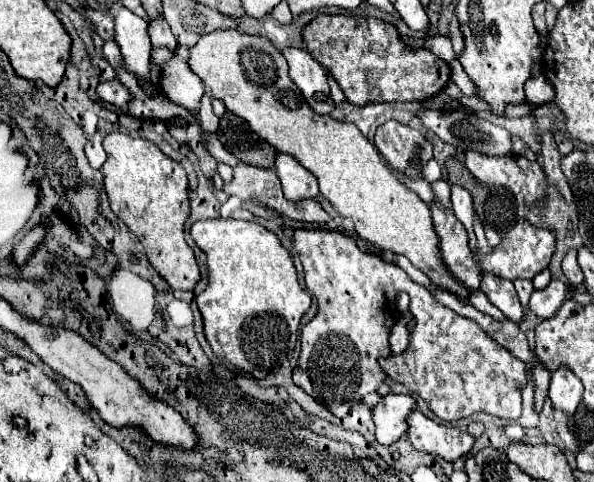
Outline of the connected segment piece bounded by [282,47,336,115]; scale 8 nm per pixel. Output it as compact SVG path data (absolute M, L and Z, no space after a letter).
M288 47L282 51L282 55L286 57L288 67L290 67L290 79L302 91L308 105L316 113L330 115L336 105L334 105L334 99L330 95L328 75L320 67L320 63L314 61L308 55L308 51L304 51L300 47Z

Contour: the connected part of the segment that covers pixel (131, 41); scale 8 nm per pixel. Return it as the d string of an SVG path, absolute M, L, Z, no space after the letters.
M120 7L114 19L116 43L124 55L124 65L137 78L150 82L151 41L148 34L148 21L134 15L130 9Z

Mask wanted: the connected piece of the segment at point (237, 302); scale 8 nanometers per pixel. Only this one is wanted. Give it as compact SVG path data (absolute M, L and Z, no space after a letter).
M204 219L192 225L190 235L208 257L208 287L198 295L198 309L204 317L204 333L214 355L244 369L254 379L268 377L294 351L300 319L312 303L310 295L298 285L290 253L272 231L252 221Z

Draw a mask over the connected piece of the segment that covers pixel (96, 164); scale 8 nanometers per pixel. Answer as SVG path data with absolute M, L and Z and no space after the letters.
M96 133L88 143L86 143L86 157L94 169L100 169L106 161L106 153L102 147L102 135Z

